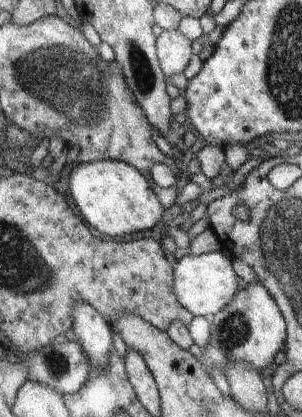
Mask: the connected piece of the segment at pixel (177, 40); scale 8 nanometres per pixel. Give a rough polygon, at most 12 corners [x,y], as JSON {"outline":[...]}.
{"outline":[[178,29],[157,38],[156,56],[167,80],[182,74],[192,40]]}

